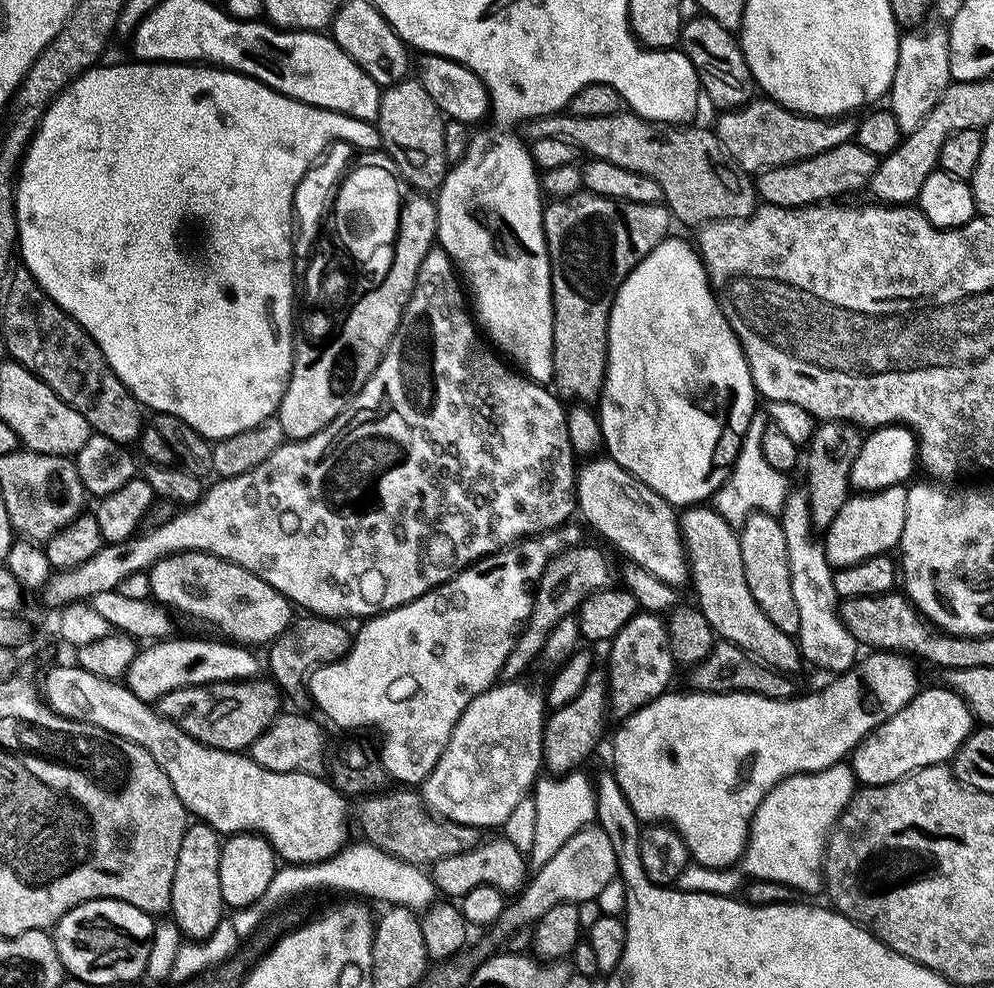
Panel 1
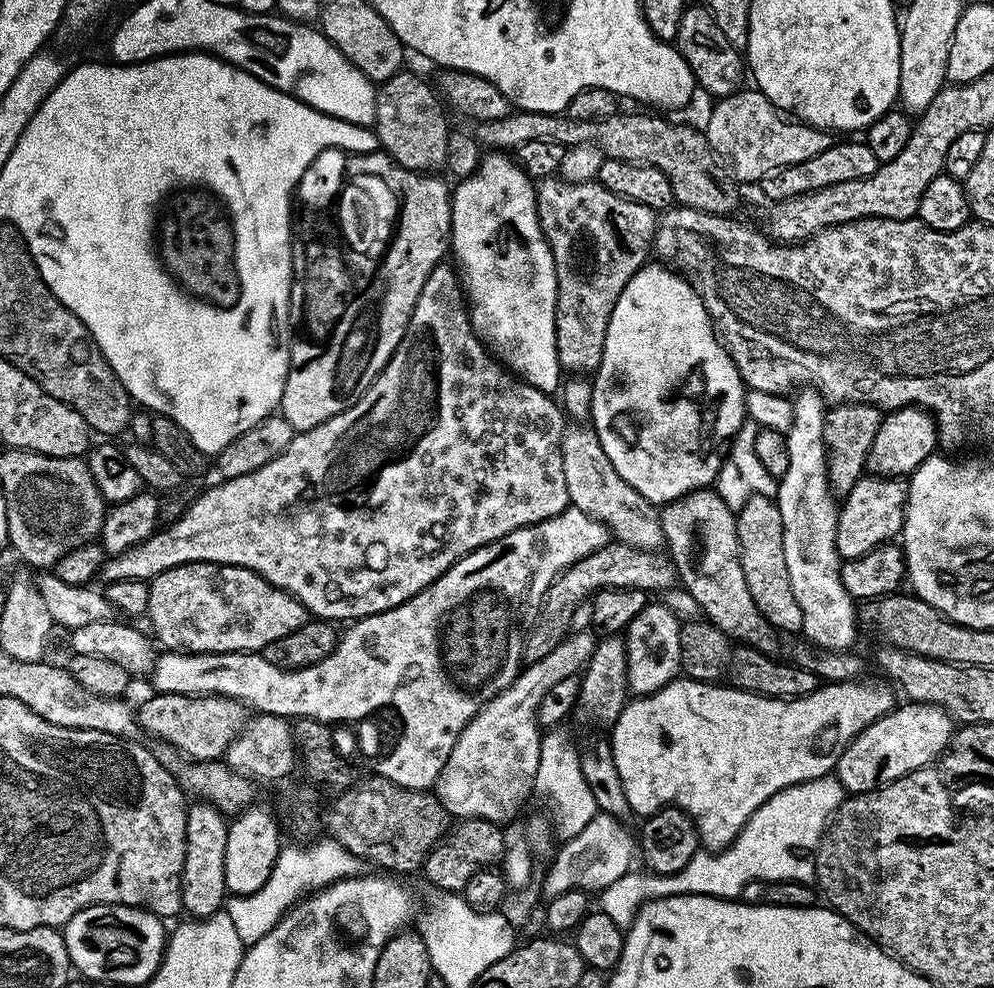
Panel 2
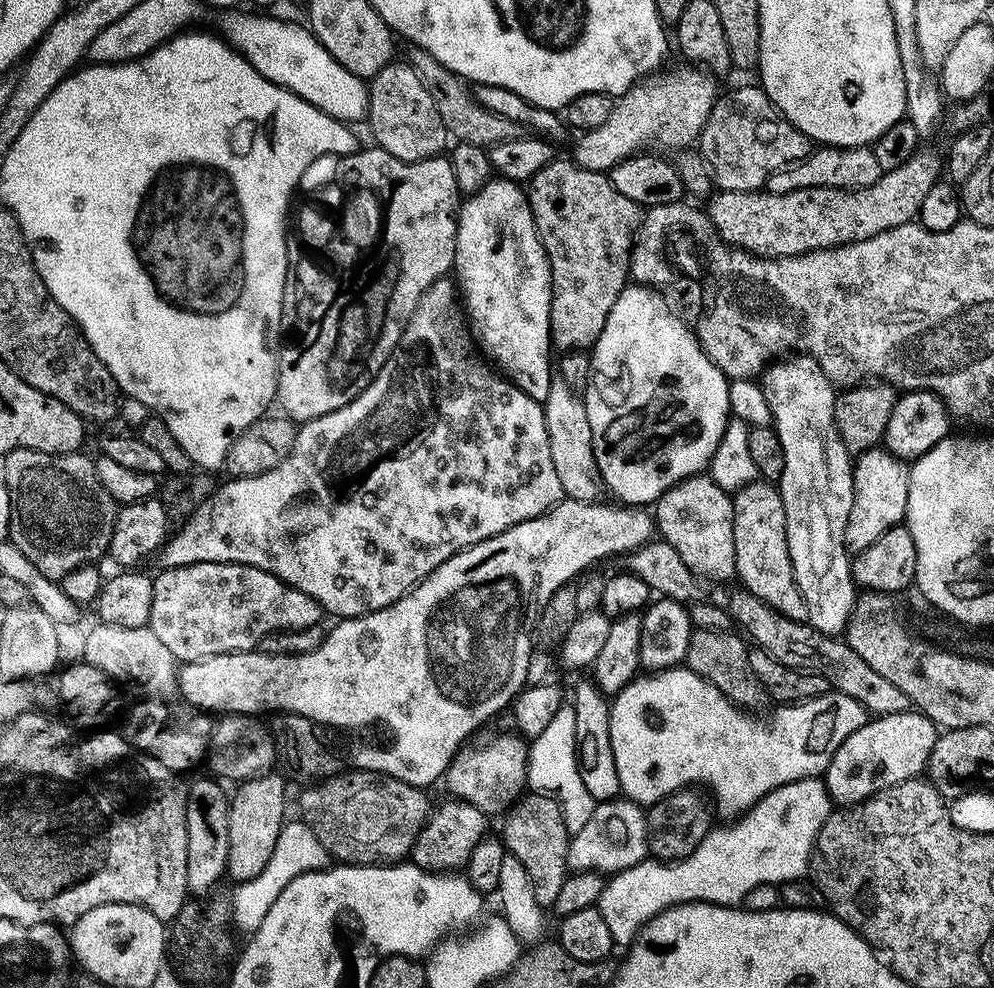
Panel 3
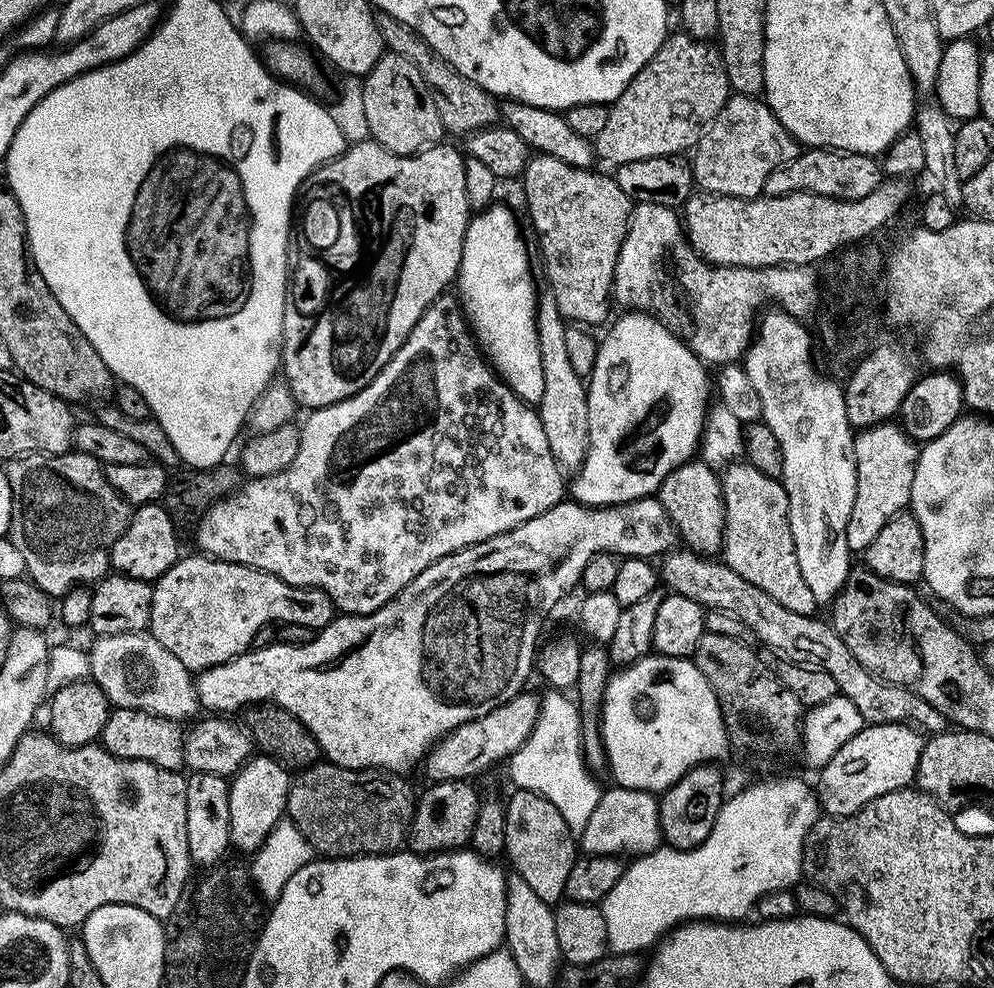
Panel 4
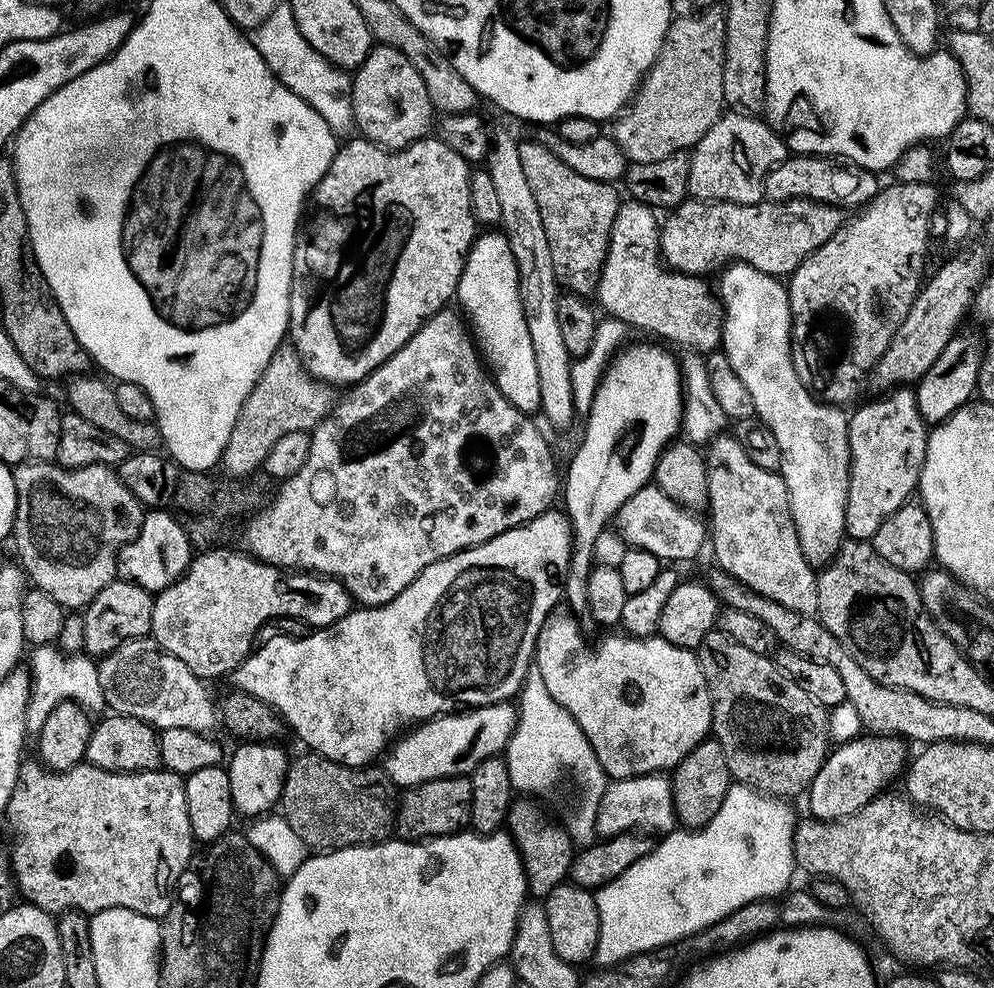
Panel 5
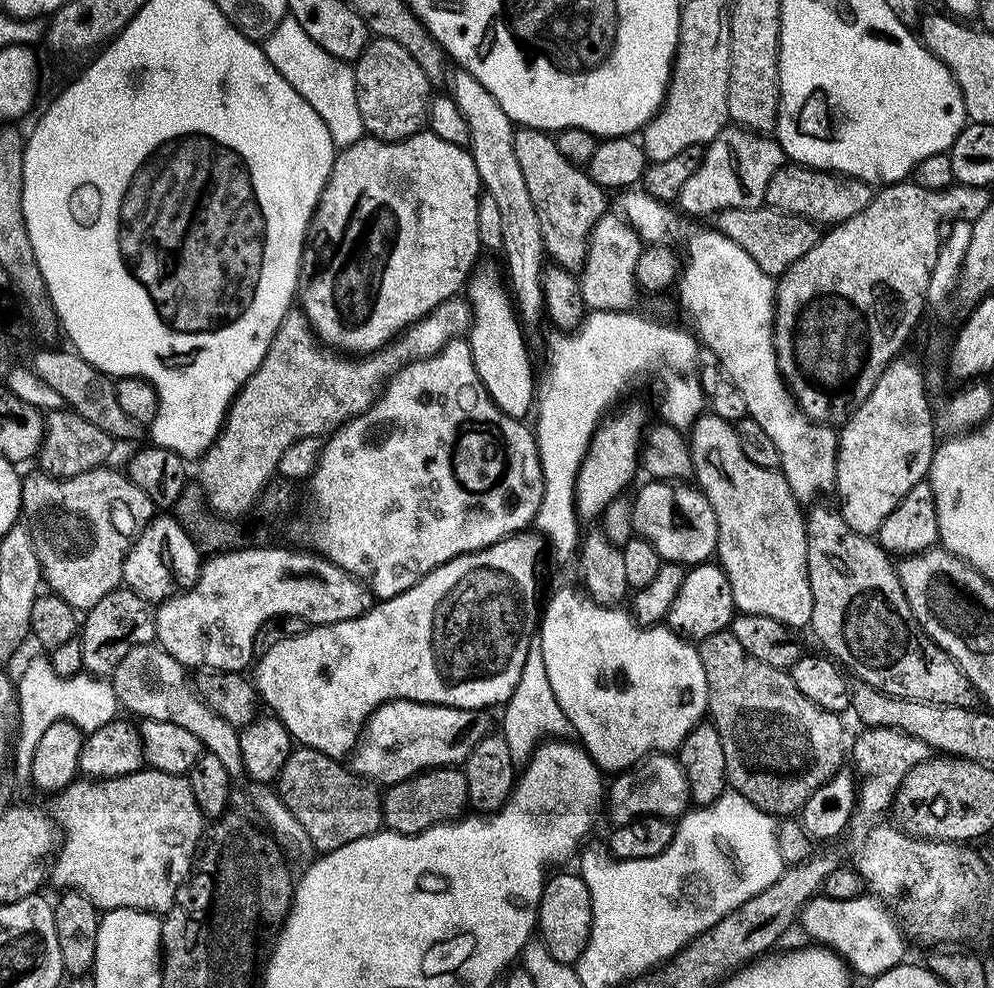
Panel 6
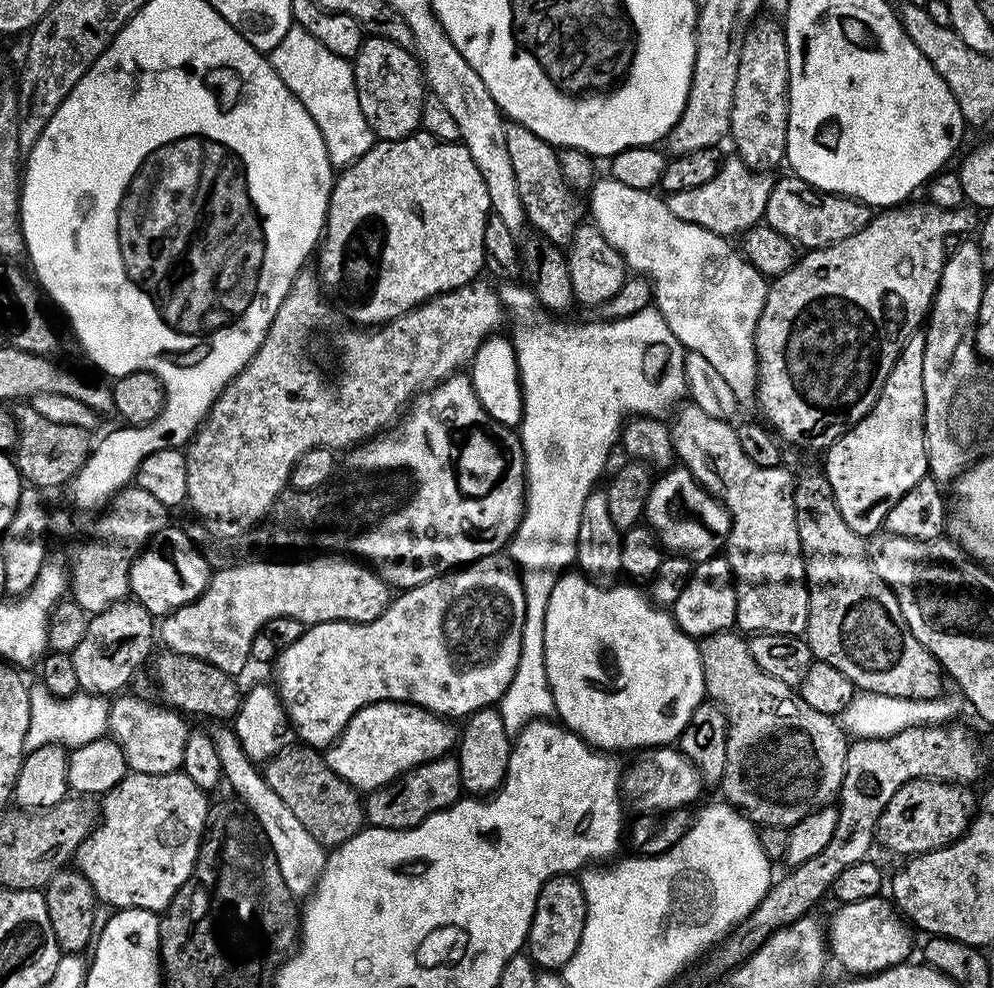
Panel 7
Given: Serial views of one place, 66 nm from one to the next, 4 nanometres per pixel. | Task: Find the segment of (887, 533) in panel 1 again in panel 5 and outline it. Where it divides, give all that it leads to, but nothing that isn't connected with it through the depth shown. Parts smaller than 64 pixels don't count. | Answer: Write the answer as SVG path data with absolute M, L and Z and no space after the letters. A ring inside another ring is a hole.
M900 386L889 396L892 396L889 400L880 400L873 408L851 413L848 422L852 468L848 471L844 530L856 542L871 541L878 526L882 526L894 510L913 499L926 458L926 425L916 409L915 391L911 387Z

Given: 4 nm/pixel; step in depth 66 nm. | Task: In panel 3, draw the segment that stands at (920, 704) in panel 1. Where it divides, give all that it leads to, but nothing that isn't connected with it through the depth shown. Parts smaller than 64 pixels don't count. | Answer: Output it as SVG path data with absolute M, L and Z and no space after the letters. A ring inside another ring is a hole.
M919 710L869 719L838 746L827 772L823 773L833 805L855 806L878 790L919 777L928 767L937 735L938 726Z

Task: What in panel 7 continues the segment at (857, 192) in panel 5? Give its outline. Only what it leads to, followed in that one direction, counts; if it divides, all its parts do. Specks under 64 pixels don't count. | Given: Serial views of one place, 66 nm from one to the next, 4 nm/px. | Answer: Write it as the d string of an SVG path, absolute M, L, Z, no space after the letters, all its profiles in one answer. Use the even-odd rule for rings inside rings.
M787 175L773 183L770 198L766 202L764 220L787 240L795 242L799 247L801 244L801 249L825 248L835 240L846 238L868 224L869 205L861 204L859 200L854 200L850 196L822 192L807 184L798 175Z

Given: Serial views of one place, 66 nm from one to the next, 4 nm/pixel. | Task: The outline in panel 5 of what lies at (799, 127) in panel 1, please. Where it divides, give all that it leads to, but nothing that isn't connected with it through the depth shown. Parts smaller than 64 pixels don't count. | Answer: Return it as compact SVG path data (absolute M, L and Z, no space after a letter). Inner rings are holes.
M728 110L718 118L718 122L714 122L714 126L710 126L710 130L706 130L706 134L697 142L696 147L691 149L690 152L690 178L688 179L689 197L697 200L729 200L735 204L758 204L765 199L764 183L766 182L766 178L770 174L770 170L774 170L783 160L788 159L790 149L785 137L781 135L767 119L764 120L759 120L756 114L748 110Z

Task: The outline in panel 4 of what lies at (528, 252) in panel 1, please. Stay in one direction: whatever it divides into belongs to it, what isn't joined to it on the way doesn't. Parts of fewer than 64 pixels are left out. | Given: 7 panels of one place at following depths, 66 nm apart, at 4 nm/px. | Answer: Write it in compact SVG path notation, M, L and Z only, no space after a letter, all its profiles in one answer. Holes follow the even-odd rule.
M499 202L477 211L468 221L466 238L462 246L462 262L458 277L458 299L470 331L483 355L490 361L491 367L502 377L510 391L519 400L533 406L539 405L542 398L542 354L538 350L538 330L536 329L536 309L538 291L532 281L532 264L528 261L528 244L520 233L520 224L516 216Z

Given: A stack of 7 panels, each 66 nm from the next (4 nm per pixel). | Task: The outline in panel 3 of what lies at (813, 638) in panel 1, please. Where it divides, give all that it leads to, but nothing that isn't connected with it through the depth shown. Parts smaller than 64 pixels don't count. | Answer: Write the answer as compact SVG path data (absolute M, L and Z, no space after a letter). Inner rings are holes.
M789 356L792 356L789 360L781 359L773 363L762 376L762 387L772 411L772 424L782 442L782 454L786 454L786 470L782 470L782 478L778 481L782 506L786 510L786 542L790 550L790 562L794 566L794 578L806 602L807 623L822 634L839 637L847 629L858 595L857 586L852 580L850 553L844 544L846 522L850 518L850 506L856 493L852 489L854 456L836 429L834 410L838 392L832 381L826 378L813 356Z

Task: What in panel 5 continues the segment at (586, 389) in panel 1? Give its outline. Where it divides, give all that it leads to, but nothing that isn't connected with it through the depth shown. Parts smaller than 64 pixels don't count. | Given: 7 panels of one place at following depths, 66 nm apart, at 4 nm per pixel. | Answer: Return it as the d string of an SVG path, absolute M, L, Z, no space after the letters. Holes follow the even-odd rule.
M521 143L518 151L524 171L522 184L532 191L535 215L542 218L557 281L563 287L565 284L569 293L583 298L595 293L600 272L608 258L611 227L622 196L612 189L615 187L611 183L591 180L578 174L578 170L570 170L570 166L566 166L566 162L559 160L544 144Z

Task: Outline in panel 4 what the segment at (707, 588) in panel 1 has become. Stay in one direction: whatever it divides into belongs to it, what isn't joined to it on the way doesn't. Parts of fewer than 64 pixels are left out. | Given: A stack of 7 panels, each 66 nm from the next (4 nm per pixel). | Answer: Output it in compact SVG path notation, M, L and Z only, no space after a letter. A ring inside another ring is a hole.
M693 458L688 461L686 464L680 464L678 467L673 470L670 475L664 479L662 483L660 483L660 490L658 493L658 499L660 504L666 510L666 514L671 518L673 525L676 529L676 535L679 537L681 541L685 540L687 547L691 549L691 551L697 554L716 554L721 551L724 547L724 490L722 487L721 477L718 475L718 472L712 469L710 466L704 464L704 461L700 458Z

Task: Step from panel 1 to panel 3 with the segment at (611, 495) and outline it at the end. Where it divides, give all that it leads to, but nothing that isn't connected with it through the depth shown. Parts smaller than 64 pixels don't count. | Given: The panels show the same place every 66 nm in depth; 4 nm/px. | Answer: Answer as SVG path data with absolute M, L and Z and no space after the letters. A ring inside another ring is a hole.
M553 379L550 394L543 400L546 428L550 434L550 454L558 482L562 482L565 497L570 500L595 501L602 492L600 472L596 469L596 455L592 445L590 418L586 418L583 399L566 384L564 379Z

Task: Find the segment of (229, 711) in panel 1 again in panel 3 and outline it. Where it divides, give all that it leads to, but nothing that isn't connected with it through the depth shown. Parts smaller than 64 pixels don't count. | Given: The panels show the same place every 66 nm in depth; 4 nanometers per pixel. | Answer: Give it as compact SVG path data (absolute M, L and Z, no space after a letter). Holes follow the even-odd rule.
M144 698L141 701L141 704L129 710L124 720L122 735L128 743L162 762L162 766L166 766L173 774L185 774L199 760L201 763L205 759L214 727L213 717L209 713L201 712L187 702L168 704L172 702L164 698Z

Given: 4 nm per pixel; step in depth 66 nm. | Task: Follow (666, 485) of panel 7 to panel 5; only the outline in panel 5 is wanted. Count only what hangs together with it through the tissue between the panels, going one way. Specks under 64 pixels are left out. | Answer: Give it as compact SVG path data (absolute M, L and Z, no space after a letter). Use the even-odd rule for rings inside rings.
M658 486L638 490L619 508L614 517L614 528L628 548L646 550L661 562L692 560L706 544L706 524L695 520L691 511L674 503Z

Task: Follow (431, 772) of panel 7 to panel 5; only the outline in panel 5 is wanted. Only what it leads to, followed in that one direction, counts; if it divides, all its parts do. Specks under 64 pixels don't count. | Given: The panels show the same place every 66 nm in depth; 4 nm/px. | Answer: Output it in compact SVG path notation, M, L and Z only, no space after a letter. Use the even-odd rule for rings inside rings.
M443 776L430 782L422 782L413 788L403 789L399 793L396 805L396 823L394 832L399 839L419 842L434 836L450 836L469 823L468 815L472 809L472 782L468 776Z

